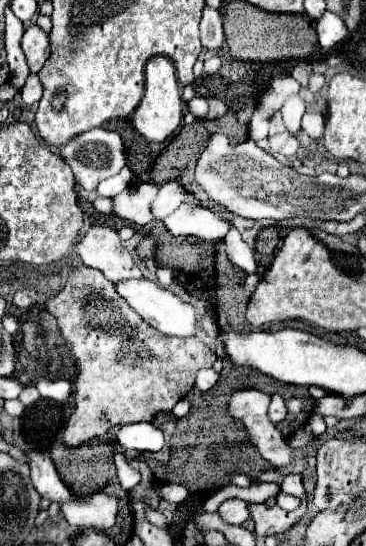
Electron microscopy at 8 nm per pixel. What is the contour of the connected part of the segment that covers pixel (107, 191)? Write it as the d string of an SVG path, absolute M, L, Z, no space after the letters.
M123 166L123 168L121 168L117 174L115 174L115 176L107 178L107 180L103 180L103 182L99 184L99 188L97 188L97 194L105 196L105 198L113 198L115 194L123 192L123 190L129 186L131 178L133 178L133 172L131 172L131 168L129 168L129 166Z

